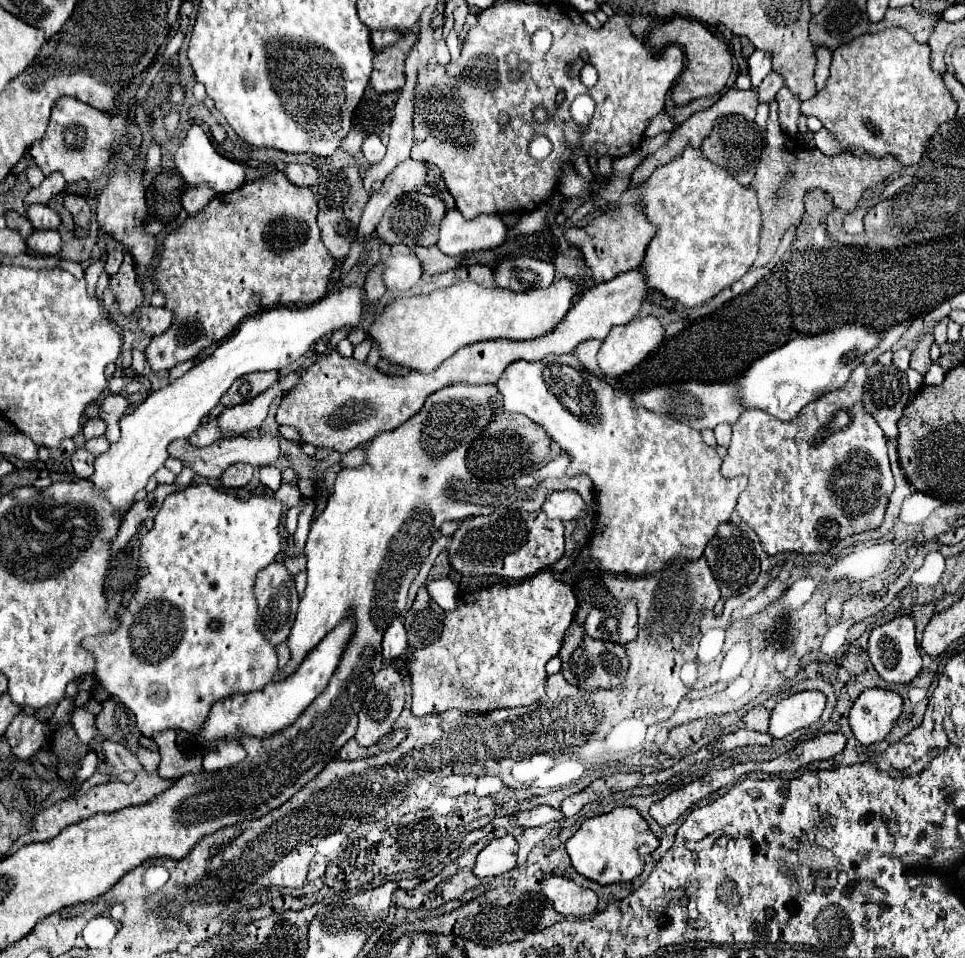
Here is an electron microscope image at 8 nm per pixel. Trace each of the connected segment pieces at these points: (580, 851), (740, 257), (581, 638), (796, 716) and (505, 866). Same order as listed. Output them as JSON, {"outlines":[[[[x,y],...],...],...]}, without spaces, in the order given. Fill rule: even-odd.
{"outlines":[[[[616,807],[606,815],[598,815],[584,821],[582,827],[566,843],[566,851],[572,859],[572,867],[580,875],[600,885],[628,883],[634,877],[638,877],[644,869],[644,859],[656,847],[658,847],[658,839],[654,837],[648,823],[634,807]]],[[[686,149],[682,157],[670,161],[666,167],[658,167],[654,177],[642,183],[640,189],[648,221],[658,227],[656,237],[646,249],[646,259],[640,265],[646,269],[646,281],[652,289],[680,301],[684,307],[698,307],[736,283],[750,269],[758,253],[760,235],[760,211],[754,189],[742,187],[728,171],[702,159],[700,149]]],[[[572,623],[568,627],[566,639],[562,643],[560,659],[562,659],[562,675],[566,677],[566,681],[570,685],[576,685],[576,687],[586,689],[586,691],[620,687],[624,681],[624,673],[628,669],[628,655],[626,655],[626,649],[622,645],[610,643],[610,641],[590,639],[584,633],[582,625],[578,625],[578,623]]],[[[802,691],[782,699],[770,717],[770,735],[784,739],[786,735],[816,725],[826,709],[826,695],[820,691]]],[[[512,835],[494,839],[480,851],[474,865],[474,875],[484,879],[484,877],[496,877],[514,869],[516,853],[518,853],[518,841]]]]}

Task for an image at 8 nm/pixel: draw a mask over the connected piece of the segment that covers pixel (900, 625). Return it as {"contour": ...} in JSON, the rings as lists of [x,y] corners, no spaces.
{"contour":[[[908,615],[896,617],[880,627],[876,627],[870,633],[868,641],[868,653],[874,669],[886,683],[910,683],[912,679],[918,677],[922,671],[922,657],[916,647],[916,637],[914,637],[914,619]]]}

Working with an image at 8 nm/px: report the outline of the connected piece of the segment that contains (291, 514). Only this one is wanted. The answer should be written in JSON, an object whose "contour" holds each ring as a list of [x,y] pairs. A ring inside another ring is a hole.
{"contour":[[[302,499],[298,505],[294,505],[292,509],[288,509],[286,513],[286,531],[292,535],[297,529],[298,515],[304,511],[304,507],[310,503],[310,499]]]}

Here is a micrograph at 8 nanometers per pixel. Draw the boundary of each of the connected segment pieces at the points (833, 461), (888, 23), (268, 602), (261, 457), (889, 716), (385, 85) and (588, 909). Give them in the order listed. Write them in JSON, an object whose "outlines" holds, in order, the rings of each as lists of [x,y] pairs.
{"outlines":[[[[858,365],[844,387],[834,389],[814,403],[808,403],[792,421],[782,423],[770,413],[750,409],[732,427],[732,441],[722,463],[724,477],[744,475],[748,479],[746,491],[740,495],[736,511],[750,529],[756,531],[762,549],[768,555],[802,553],[826,555],[830,549],[850,535],[878,529],[890,493],[894,491],[894,477],[888,463],[886,439],[872,415],[862,409],[862,391],[866,381],[866,365]]],[[[904,7],[904,9],[888,9],[886,17],[880,23],[870,25],[870,33],[876,33],[880,29],[888,27],[902,27],[906,29],[918,43],[928,43],[936,23],[940,21],[940,15],[926,13],[926,11],[916,11],[914,7]]],[[[274,561],[266,569],[258,571],[254,595],[256,595],[256,603],[258,603],[258,629],[270,641],[272,647],[282,645],[290,635],[290,629],[296,619],[296,609],[298,609],[298,595],[296,595],[296,587],[294,587],[294,577],[288,573],[284,563]]],[[[258,435],[252,439],[246,437],[238,437],[238,439],[220,439],[208,447],[192,447],[188,443],[188,439],[178,439],[178,443],[170,443],[168,447],[170,457],[180,459],[184,467],[194,469],[196,475],[204,477],[204,479],[216,479],[222,475],[222,471],[234,463],[248,463],[256,469],[266,467],[266,465],[274,465],[278,461],[278,437],[274,435]]],[[[866,689],[850,709],[850,727],[862,745],[884,741],[902,713],[902,697],[886,689]]],[[[408,33],[402,35],[394,45],[374,55],[374,71],[372,71],[370,85],[374,87],[376,93],[390,93],[402,87],[404,83],[402,63],[414,43],[416,43],[416,35]]],[[[548,875],[542,881],[542,893],[552,901],[554,909],[566,917],[584,917],[596,909],[596,893],[578,887],[562,875]]]]}

